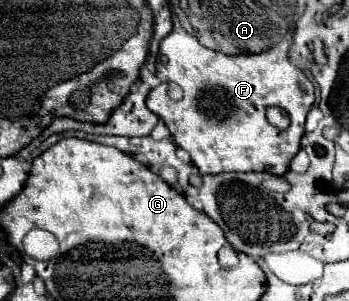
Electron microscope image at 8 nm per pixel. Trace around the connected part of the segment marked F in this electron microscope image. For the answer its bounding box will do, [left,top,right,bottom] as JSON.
[146,19,314,175]

